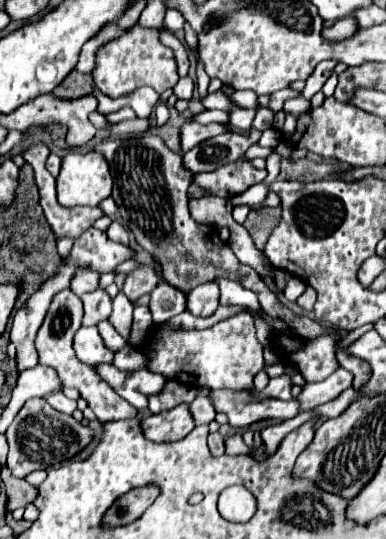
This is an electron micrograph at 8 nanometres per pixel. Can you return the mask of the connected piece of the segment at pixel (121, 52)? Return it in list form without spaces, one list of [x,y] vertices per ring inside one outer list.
[[[135,23],[121,37],[101,45],[97,51],[95,69],[91,73],[99,90],[109,97],[117,98],[131,93],[139,85],[151,85],[157,93],[171,89],[179,79],[177,61],[173,57],[173,51],[167,51],[167,47],[161,45],[159,35],[161,31]]]

